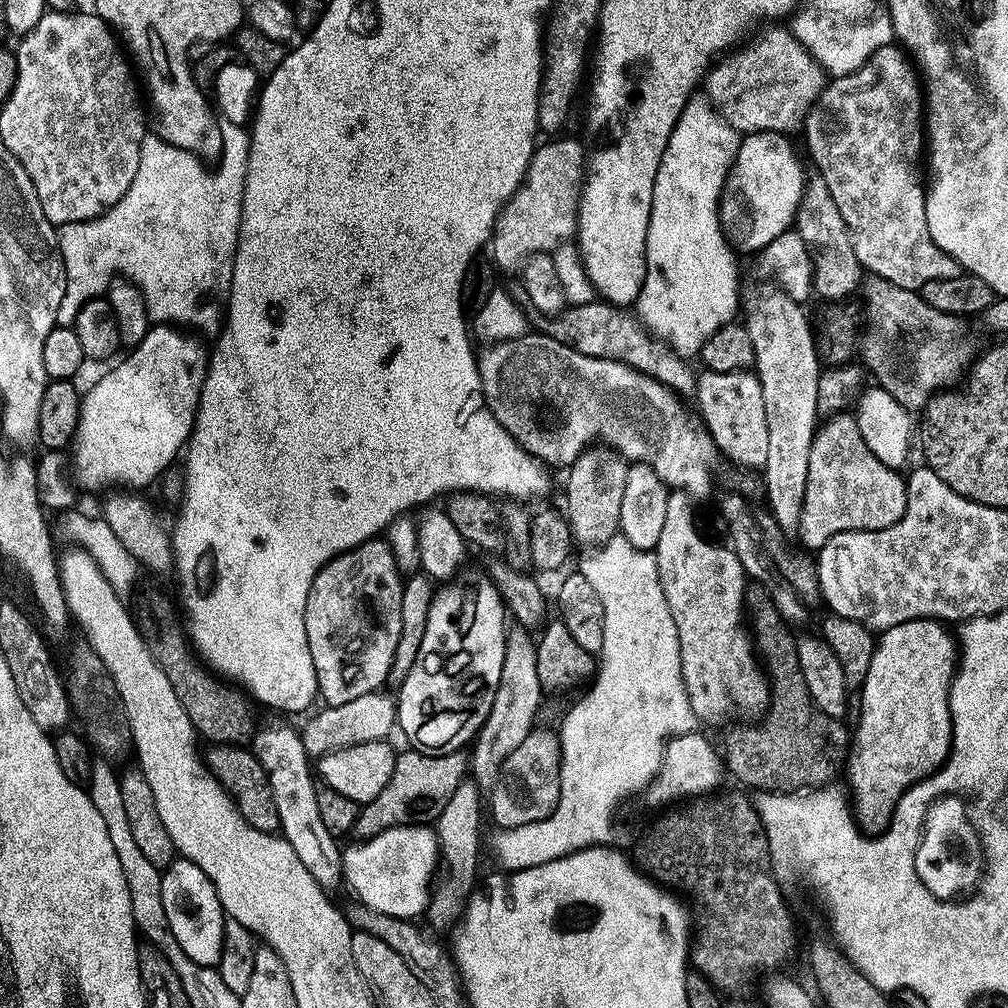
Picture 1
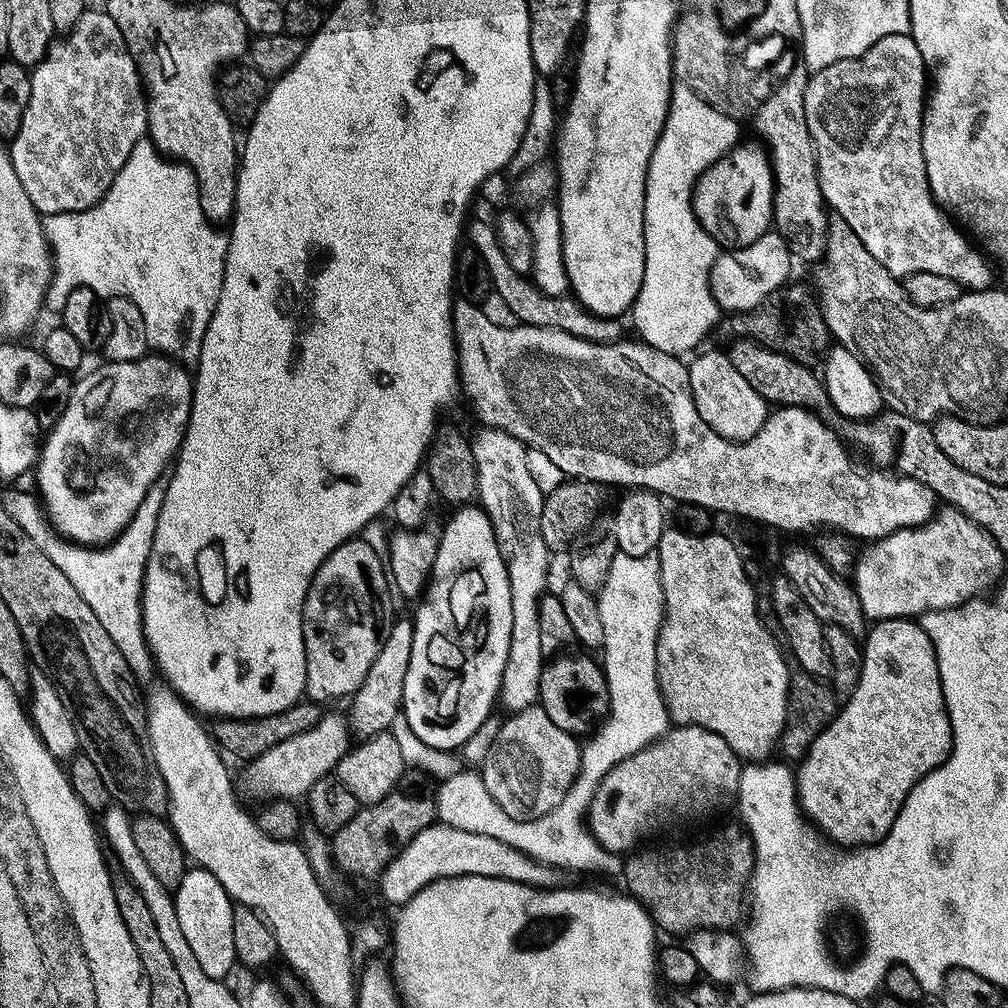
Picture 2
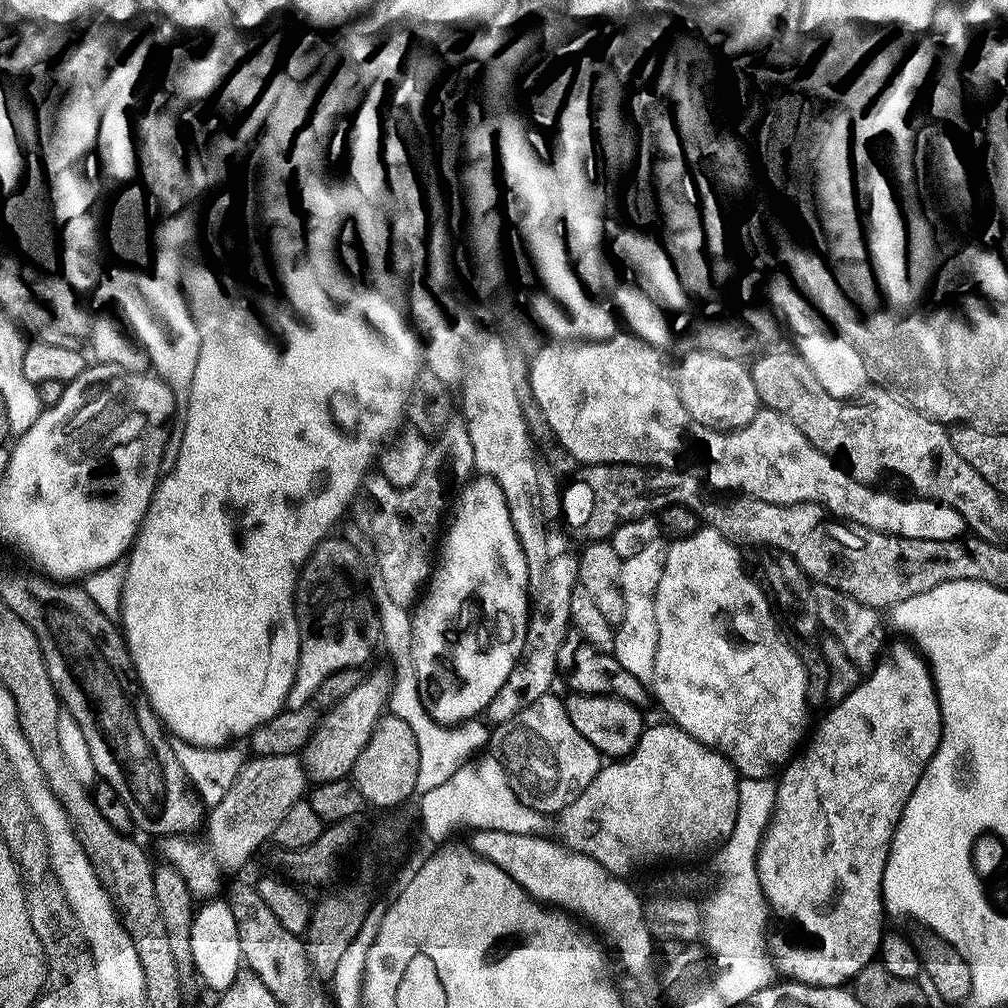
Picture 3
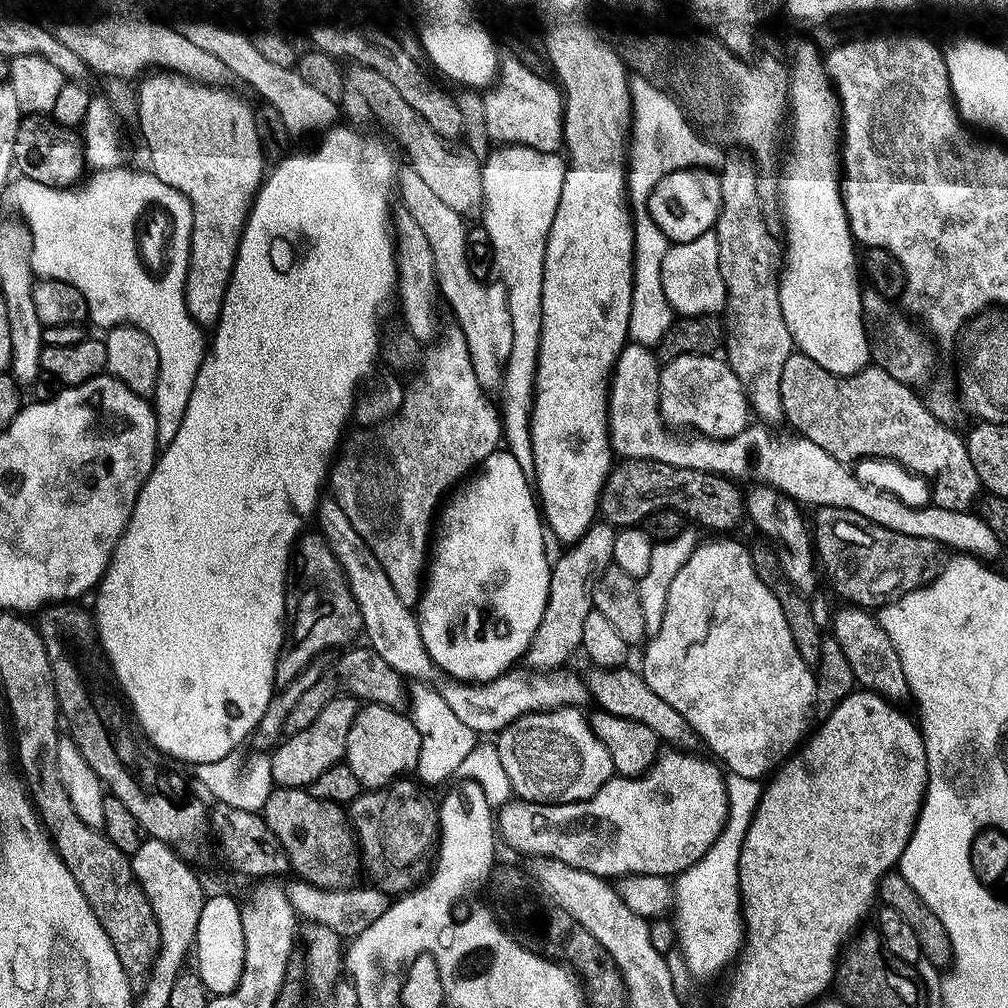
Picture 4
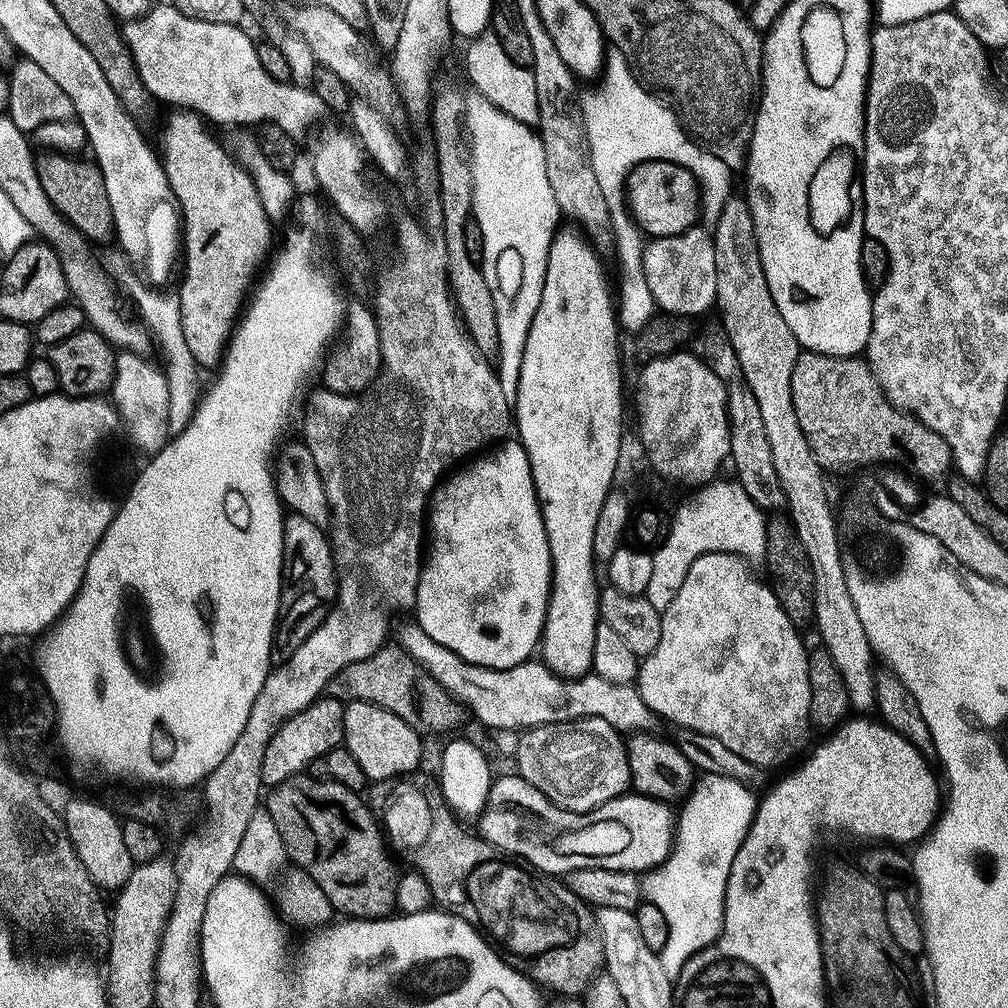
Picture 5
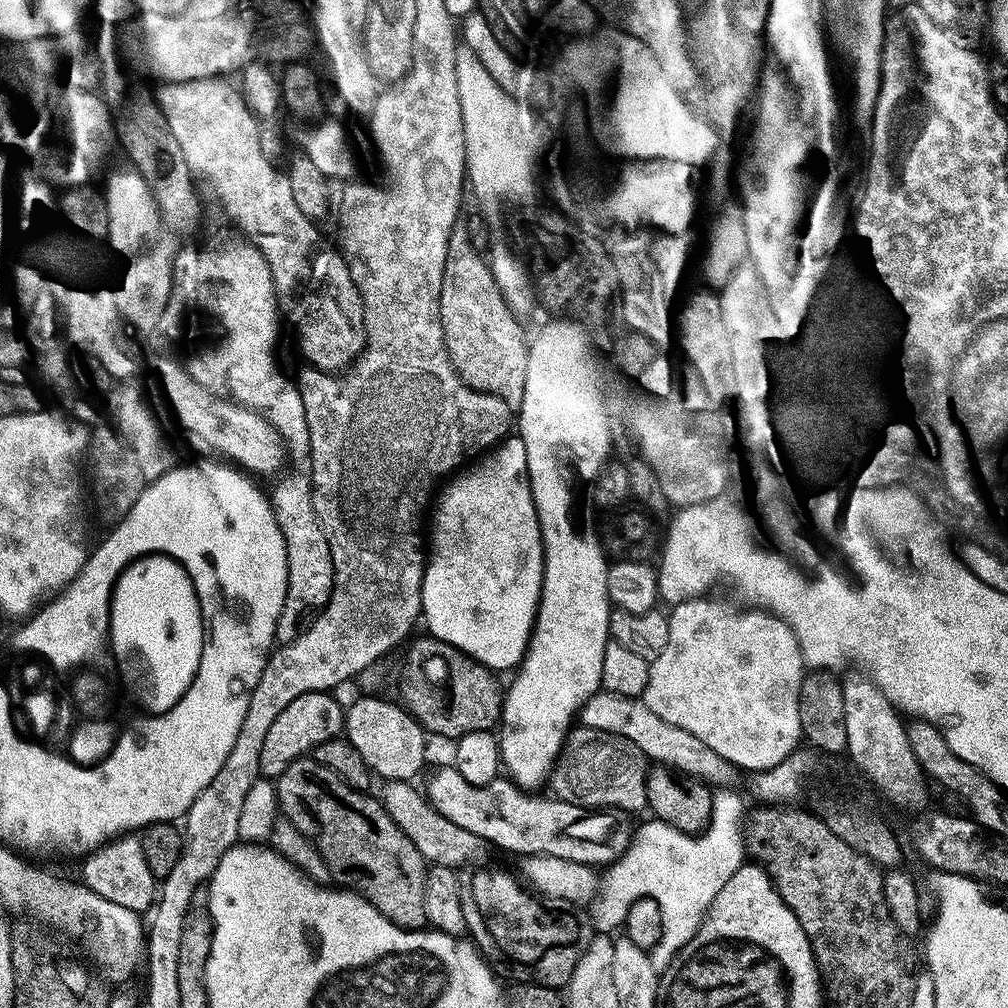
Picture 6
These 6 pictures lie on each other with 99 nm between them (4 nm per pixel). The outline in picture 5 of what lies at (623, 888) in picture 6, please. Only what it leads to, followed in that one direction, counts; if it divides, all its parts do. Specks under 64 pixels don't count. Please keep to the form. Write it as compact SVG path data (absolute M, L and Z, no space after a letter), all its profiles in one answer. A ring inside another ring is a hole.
M703 774L683 801L674 829L674 843L663 864L643 873L642 896L662 914L670 926L666 946L658 953L662 970L675 982L686 961L710 946L724 925L724 891L734 854L742 846L756 817L757 797L740 780L719 774Z

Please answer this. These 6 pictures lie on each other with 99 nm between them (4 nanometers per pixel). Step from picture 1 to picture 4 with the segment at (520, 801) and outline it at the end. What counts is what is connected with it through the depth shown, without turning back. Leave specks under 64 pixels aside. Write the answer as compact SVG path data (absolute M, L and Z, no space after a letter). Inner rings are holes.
M579 707L532 712L506 726L495 737L494 743L498 759L502 761L502 770L506 770L506 778L510 778L510 786L519 799L531 804L573 804L598 794L598 790L613 779L610 754L592 733L585 713L580 712L583 711Z

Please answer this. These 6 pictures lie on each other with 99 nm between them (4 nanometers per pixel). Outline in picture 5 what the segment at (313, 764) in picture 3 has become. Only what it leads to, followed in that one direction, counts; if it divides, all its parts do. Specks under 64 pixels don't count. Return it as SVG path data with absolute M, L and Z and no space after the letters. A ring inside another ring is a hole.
M327 694L321 695L306 710L291 716L266 746L262 758L261 783L268 788L276 787L282 781L303 773L318 757L339 747L344 738L344 704Z

